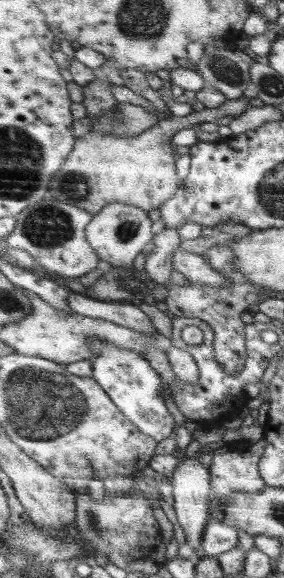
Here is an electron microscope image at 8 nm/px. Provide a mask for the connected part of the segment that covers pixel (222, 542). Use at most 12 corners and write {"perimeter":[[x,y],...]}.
{"perimeter":[[209,520],[203,548],[220,557],[239,546],[237,526]]}

